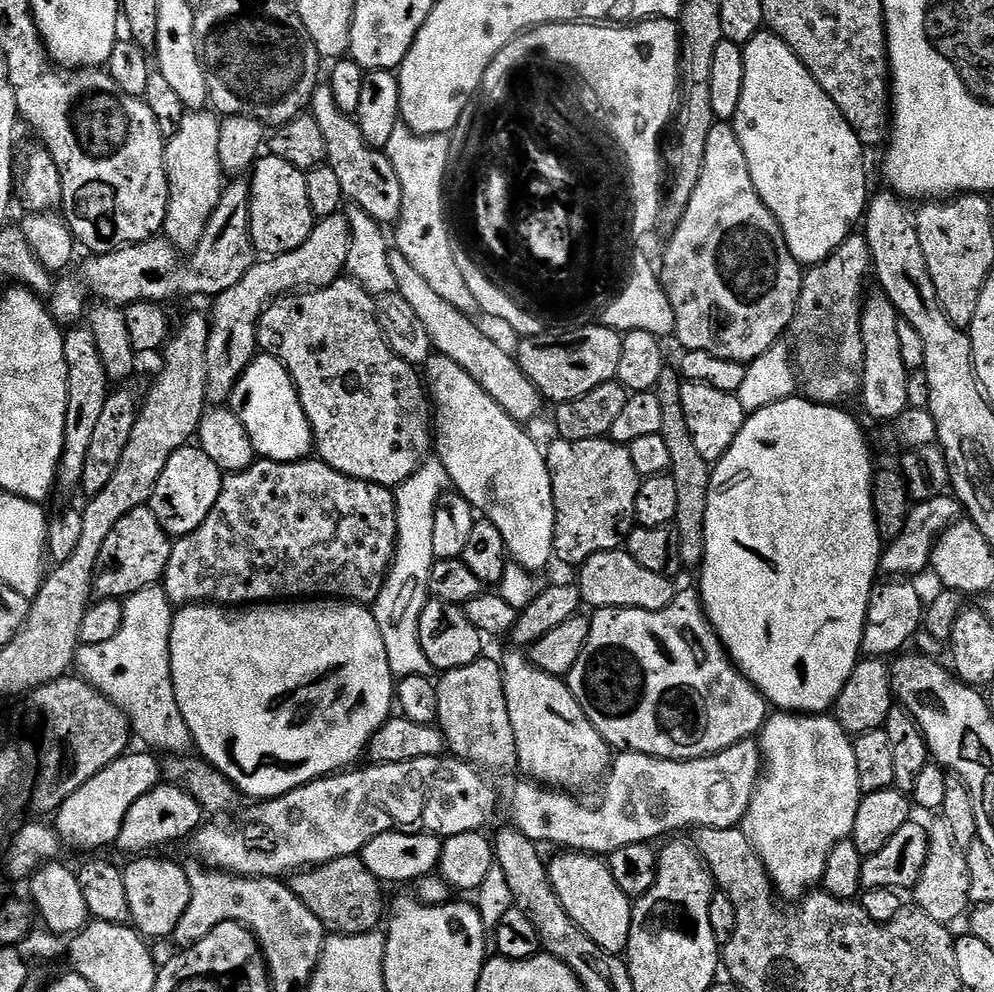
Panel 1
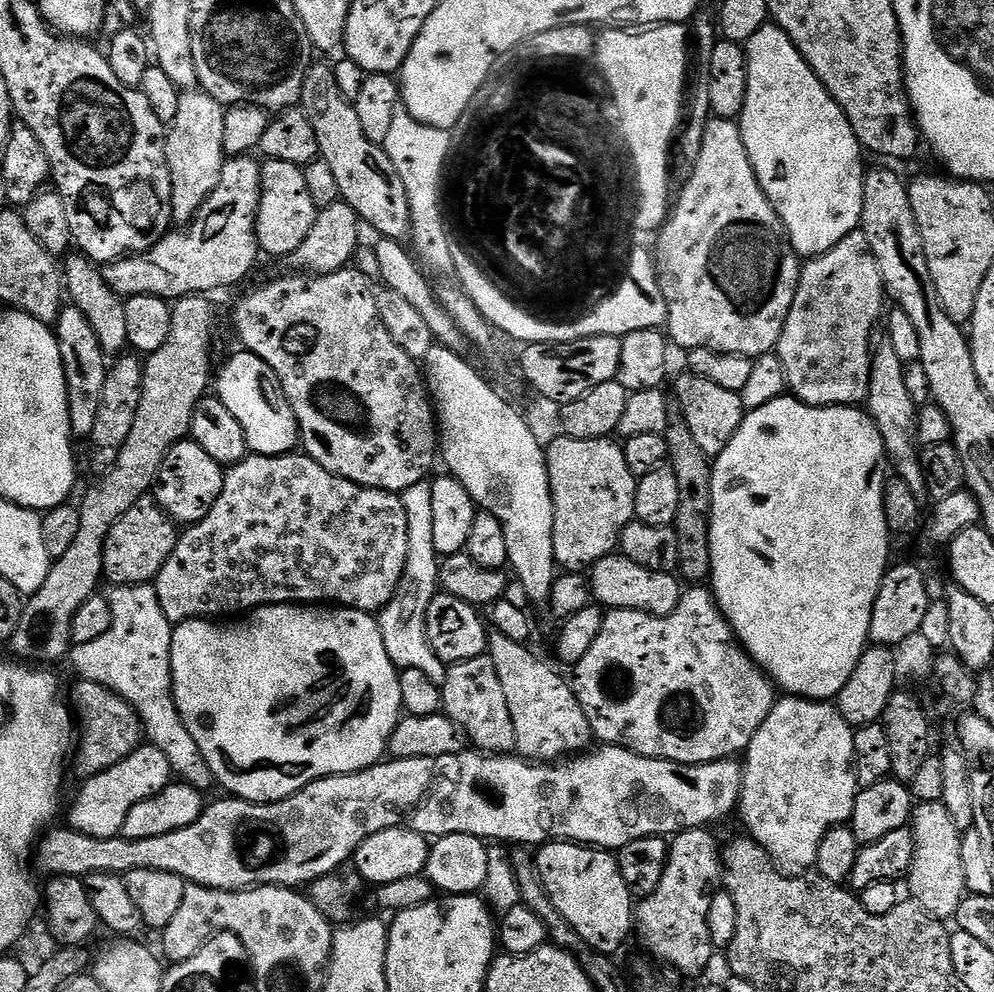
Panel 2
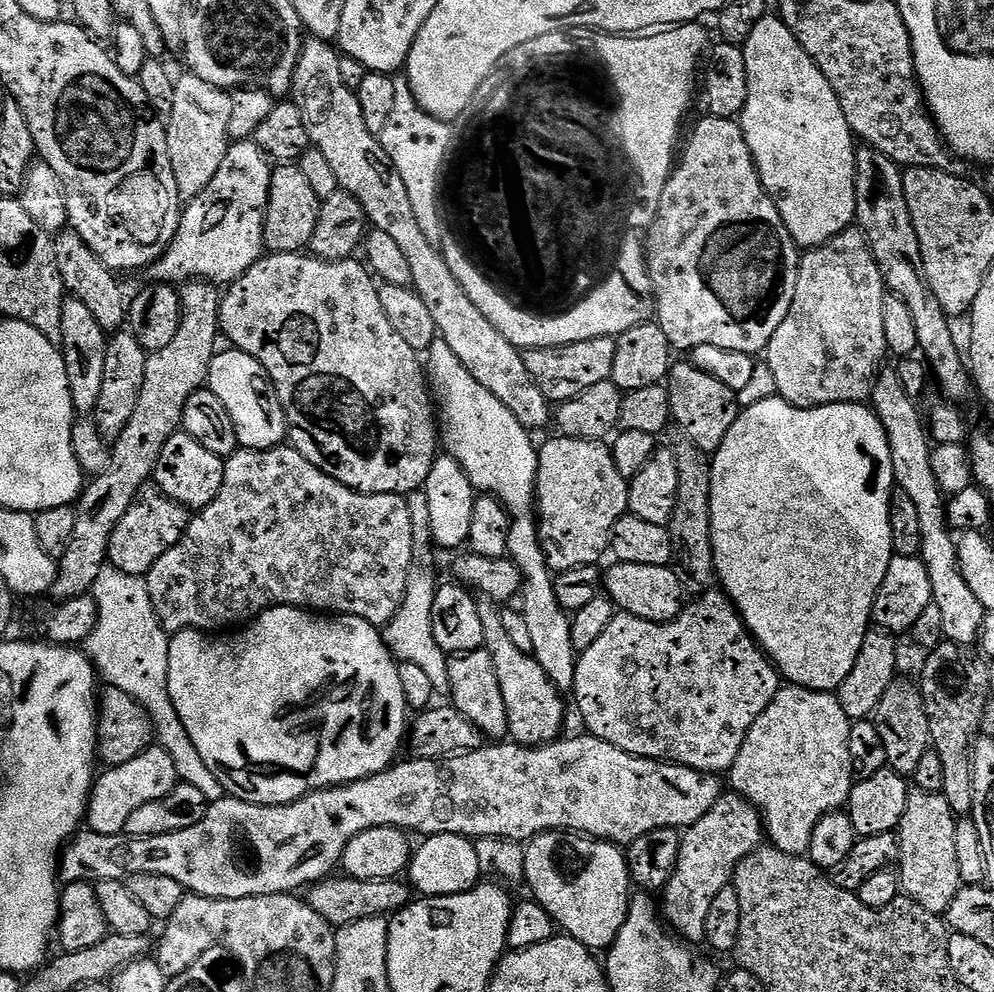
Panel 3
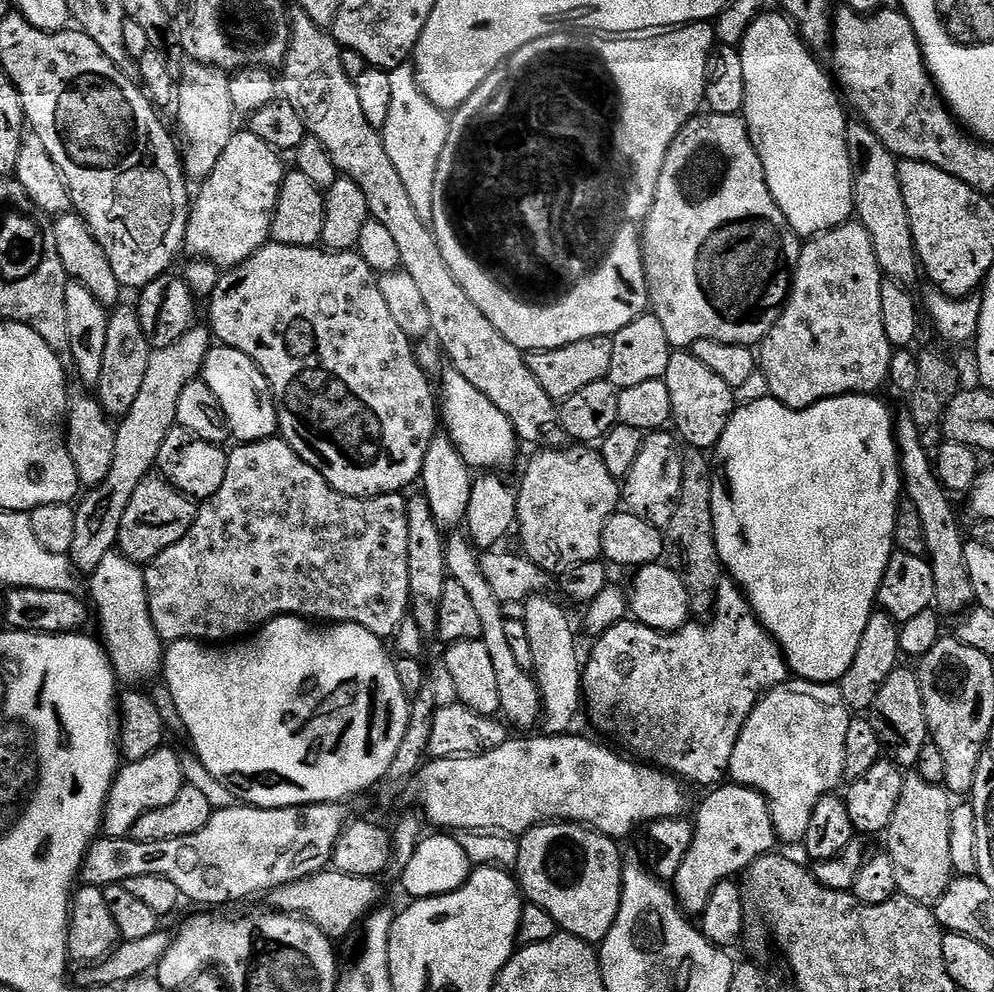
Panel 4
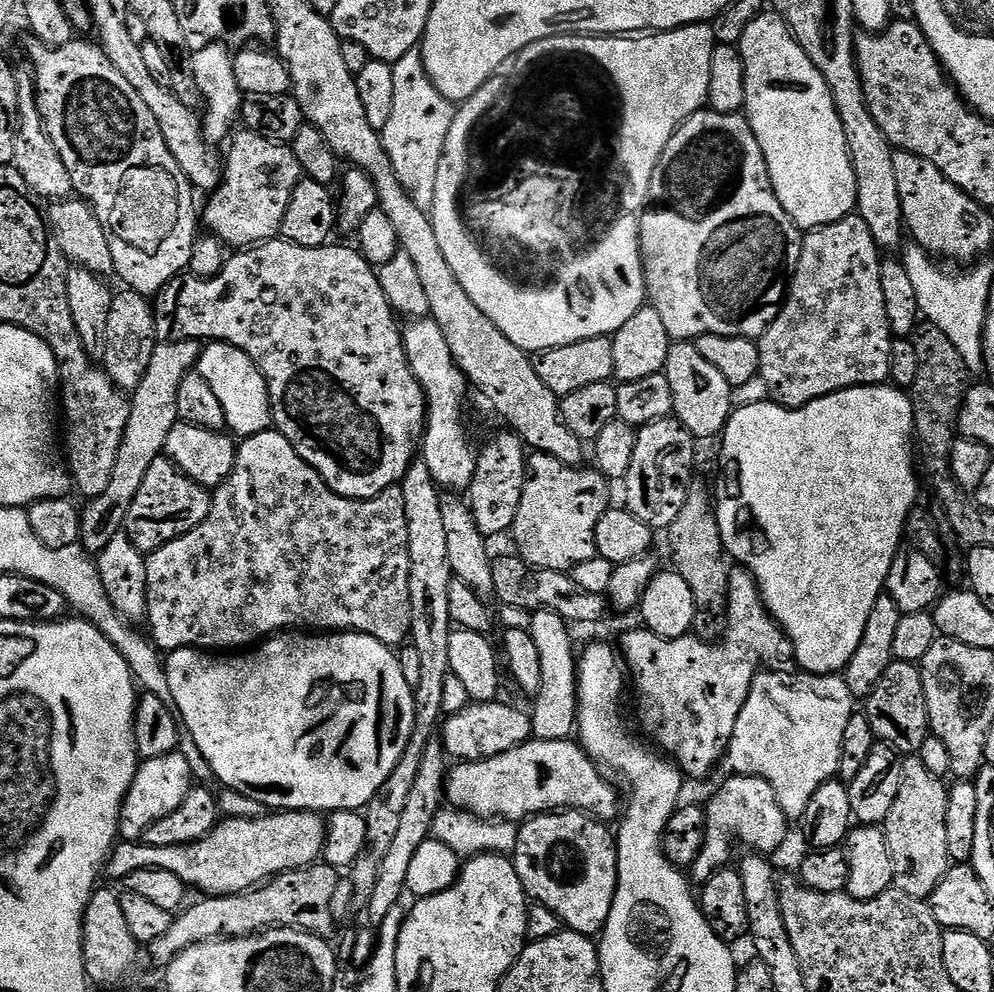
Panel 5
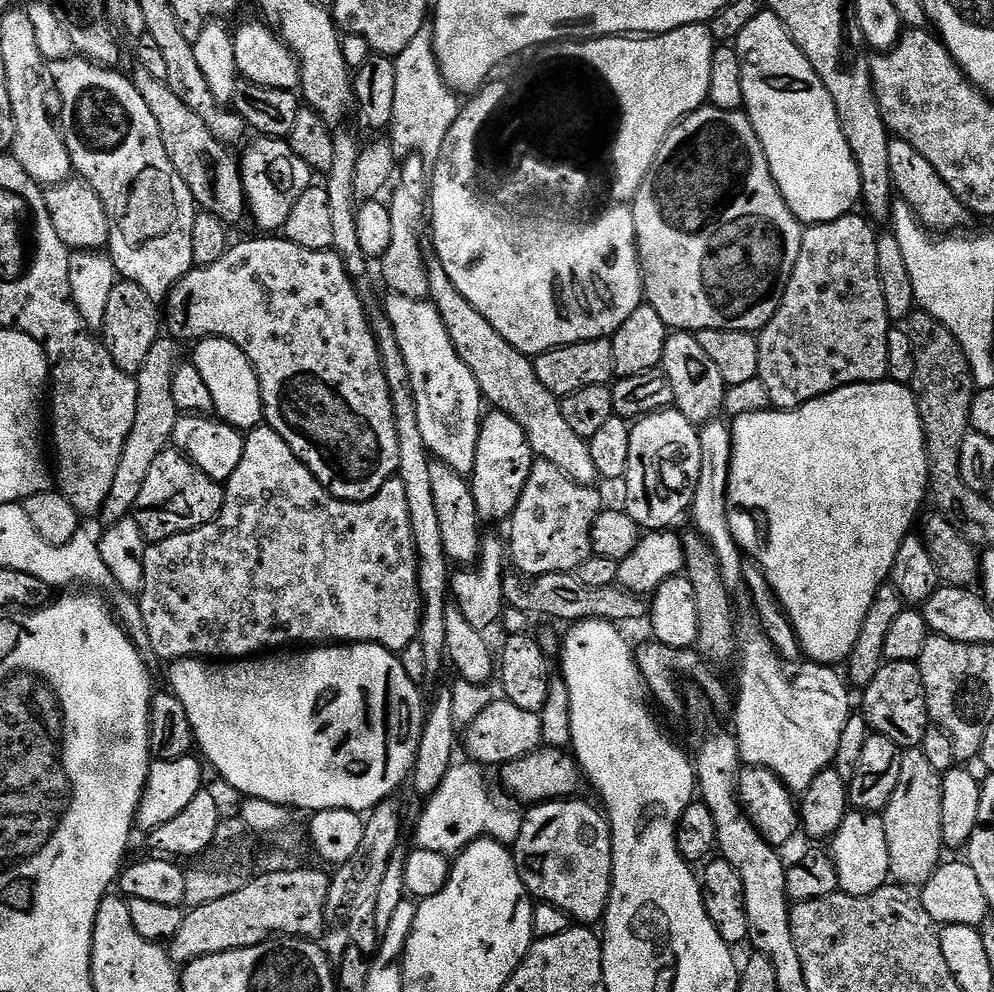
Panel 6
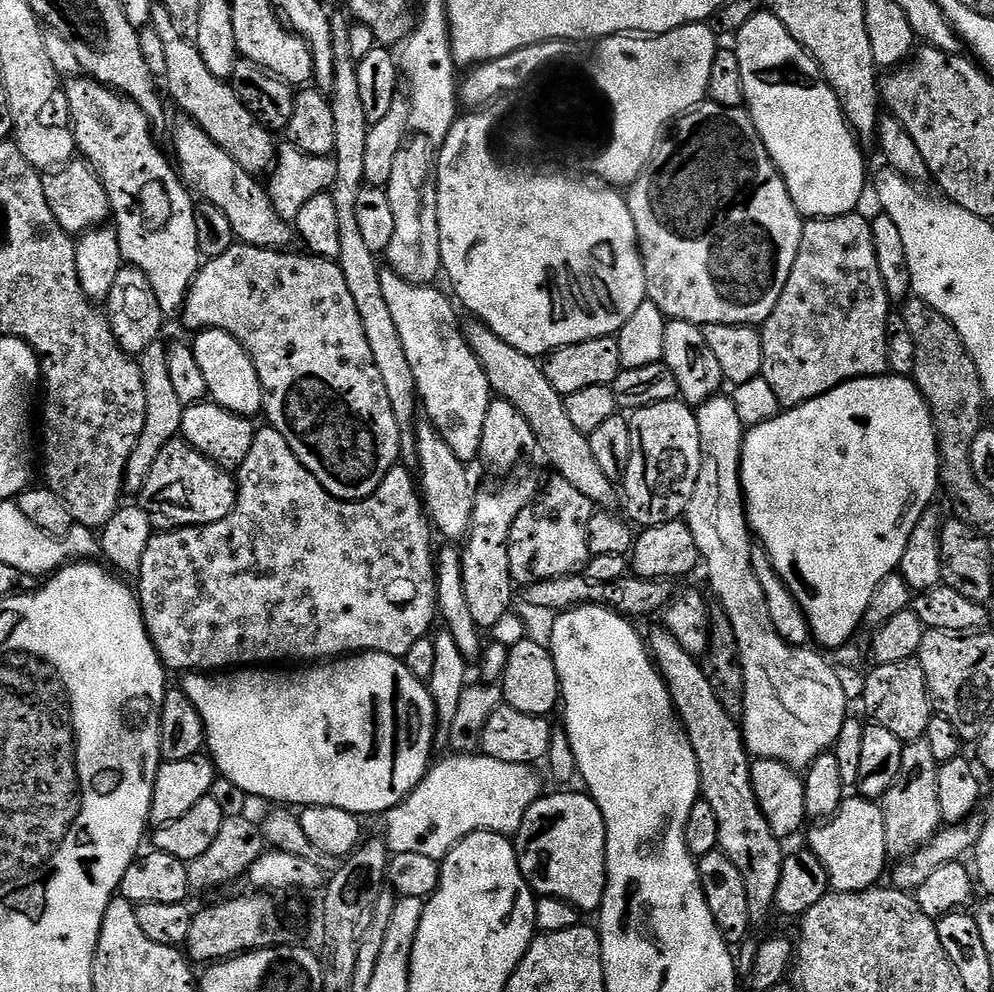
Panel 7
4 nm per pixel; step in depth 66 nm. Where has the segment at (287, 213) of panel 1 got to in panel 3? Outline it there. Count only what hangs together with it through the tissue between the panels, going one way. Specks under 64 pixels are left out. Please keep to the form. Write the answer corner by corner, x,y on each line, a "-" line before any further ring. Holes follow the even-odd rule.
280,162
272,169
272,181
268,191
268,209
264,219
264,246
269,253
304,252
311,245
314,230
318,226
318,214
322,201
302,175
299,163

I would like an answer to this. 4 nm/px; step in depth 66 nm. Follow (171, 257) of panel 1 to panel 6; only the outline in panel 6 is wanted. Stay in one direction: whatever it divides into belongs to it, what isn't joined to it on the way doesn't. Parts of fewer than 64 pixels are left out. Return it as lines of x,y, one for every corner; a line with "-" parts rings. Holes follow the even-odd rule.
256,138
256,141
239,157
240,177
244,183
244,199
250,209
250,216
256,219
261,233
276,234
286,226
298,198
313,187
312,168
294,154
294,150
284,138

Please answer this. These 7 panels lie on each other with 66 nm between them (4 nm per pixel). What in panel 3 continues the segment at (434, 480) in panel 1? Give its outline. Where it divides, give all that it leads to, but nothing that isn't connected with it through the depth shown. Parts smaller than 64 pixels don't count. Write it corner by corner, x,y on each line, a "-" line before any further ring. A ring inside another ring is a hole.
423,491
411,493
407,497
410,506
410,522
414,534
415,567
408,573
406,582
406,594
400,604
400,609
394,614
392,621
383,629
384,643
388,645
389,652
400,664
419,666
430,682
434,682
437,693
448,692
448,660
446,653
440,649
438,642
434,642
434,626
432,625
432,611
434,610
434,594
438,587
436,572
431,568
432,552
432,531
430,530
430,506
426,506
426,498

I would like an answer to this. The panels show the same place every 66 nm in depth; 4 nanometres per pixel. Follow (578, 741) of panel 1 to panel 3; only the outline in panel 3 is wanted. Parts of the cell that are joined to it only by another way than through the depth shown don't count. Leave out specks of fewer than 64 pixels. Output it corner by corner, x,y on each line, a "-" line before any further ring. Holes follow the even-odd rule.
481,599
478,614
482,618
482,634
485,650
494,658
494,671
498,674
498,686
502,686
502,699
506,701
508,736
515,743
539,746
561,739
560,727
564,724
564,700
561,689
538,666
529,653
518,650
510,638
506,626
502,626
501,609
491,600

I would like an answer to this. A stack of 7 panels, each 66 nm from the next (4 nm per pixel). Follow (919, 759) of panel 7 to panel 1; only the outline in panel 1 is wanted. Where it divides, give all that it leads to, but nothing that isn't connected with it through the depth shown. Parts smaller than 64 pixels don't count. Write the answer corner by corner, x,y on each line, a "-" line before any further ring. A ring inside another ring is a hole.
946,822
928,828
928,853
922,866
922,874
914,889
915,907
921,908
934,922
952,926
955,920
965,919
972,899
970,898
970,866
967,855
954,842
950,826

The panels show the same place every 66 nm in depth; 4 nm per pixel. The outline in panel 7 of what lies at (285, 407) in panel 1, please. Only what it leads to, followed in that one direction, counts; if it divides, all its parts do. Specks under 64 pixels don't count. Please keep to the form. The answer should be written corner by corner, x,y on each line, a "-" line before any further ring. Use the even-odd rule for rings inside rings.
205,328
195,337
192,349
198,358
202,375
206,378
211,403
220,404
239,416
256,418
256,415
258,417
261,415
264,406
264,388
260,384
258,370
254,370
254,362
229,332

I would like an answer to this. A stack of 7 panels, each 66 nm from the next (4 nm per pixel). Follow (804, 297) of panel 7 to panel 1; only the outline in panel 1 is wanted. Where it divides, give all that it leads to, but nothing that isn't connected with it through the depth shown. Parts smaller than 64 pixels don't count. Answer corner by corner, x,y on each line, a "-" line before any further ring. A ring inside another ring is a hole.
860,234
845,238
838,250
804,272
802,290
790,329
794,367
803,399
836,406
841,403
843,396
855,397
859,393
860,374
864,371
864,283
870,280
871,272
870,246

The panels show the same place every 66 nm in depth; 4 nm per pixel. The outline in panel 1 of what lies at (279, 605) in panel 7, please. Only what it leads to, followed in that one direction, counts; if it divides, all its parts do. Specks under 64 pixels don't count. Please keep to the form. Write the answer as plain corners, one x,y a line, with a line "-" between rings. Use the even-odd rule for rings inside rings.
260,458
246,470
225,475
222,490
218,494
218,502
214,502
214,510
206,518
206,522
202,522
202,526
198,526
198,530
194,530
189,536
179,537
173,543
162,587
173,606
205,602
217,606
251,606
261,602
291,602
297,598
335,598
371,606
375,604
384,585
384,579
388,577
388,569
391,568
392,560
396,556
397,530
396,497
393,489
350,478
319,458
298,462
274,462

